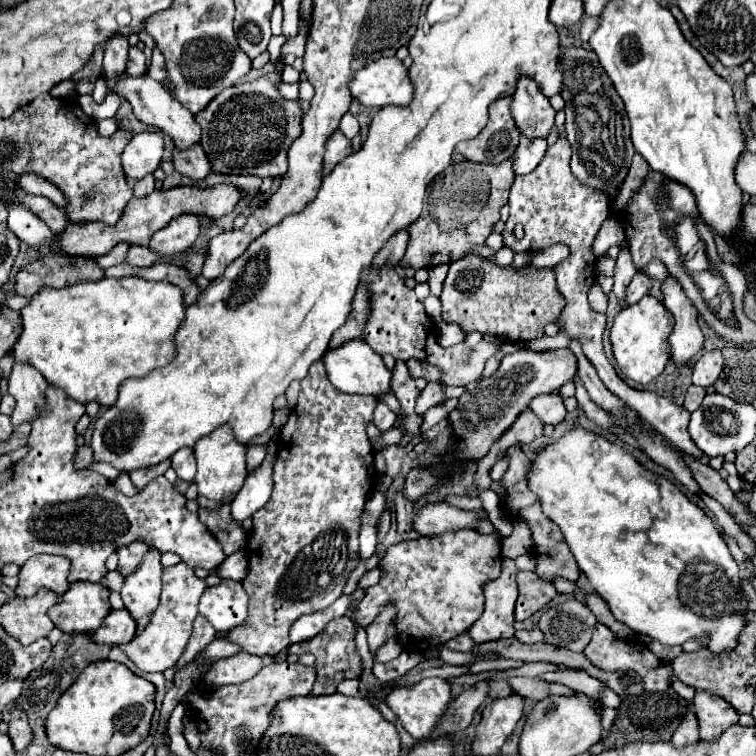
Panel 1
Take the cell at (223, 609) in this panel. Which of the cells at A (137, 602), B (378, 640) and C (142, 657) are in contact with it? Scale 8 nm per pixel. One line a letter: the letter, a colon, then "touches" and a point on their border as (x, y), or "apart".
A: apart
B: apart
C: touches (199, 599)

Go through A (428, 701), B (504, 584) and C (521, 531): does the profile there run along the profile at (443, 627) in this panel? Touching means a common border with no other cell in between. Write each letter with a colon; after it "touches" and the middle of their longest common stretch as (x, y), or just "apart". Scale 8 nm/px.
A: apart
B: touches (483, 593)
C: touches (501, 548)

